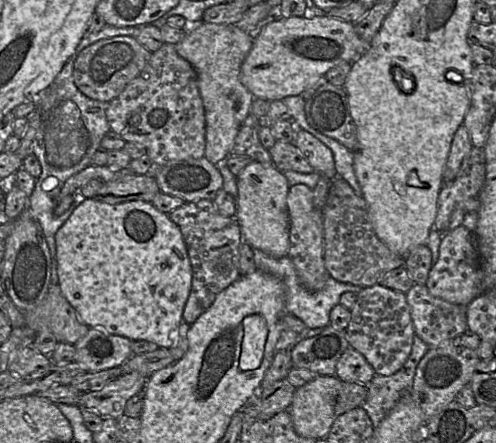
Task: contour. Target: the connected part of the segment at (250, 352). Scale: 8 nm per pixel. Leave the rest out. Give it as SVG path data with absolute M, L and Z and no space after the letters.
M260 314L246 316L243 321L243 340L239 359L242 371L257 369L263 357L268 329L266 321Z

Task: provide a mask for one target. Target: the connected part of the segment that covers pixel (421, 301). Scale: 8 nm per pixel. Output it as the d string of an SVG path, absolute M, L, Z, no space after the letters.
M414 284L406 293L409 313L413 322L414 333L419 336L430 348L439 347L443 342L449 342L466 332L467 305L453 304L431 295L425 285Z

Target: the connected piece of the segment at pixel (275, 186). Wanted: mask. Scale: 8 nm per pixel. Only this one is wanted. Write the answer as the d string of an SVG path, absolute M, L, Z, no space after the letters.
M253 161L237 175L236 185L238 196L234 217L240 226L243 243L260 249L273 258L288 256L290 220L287 195L290 185L284 173L275 166L264 166Z

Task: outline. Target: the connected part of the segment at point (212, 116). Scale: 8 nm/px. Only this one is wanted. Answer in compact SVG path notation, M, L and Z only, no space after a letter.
M200 23L193 24L185 38L175 45L176 52L187 60L195 69L198 79L199 93L205 111L205 157L212 164L227 159L239 129L249 114L254 96L240 81L240 68L252 48L253 38L235 24Z

